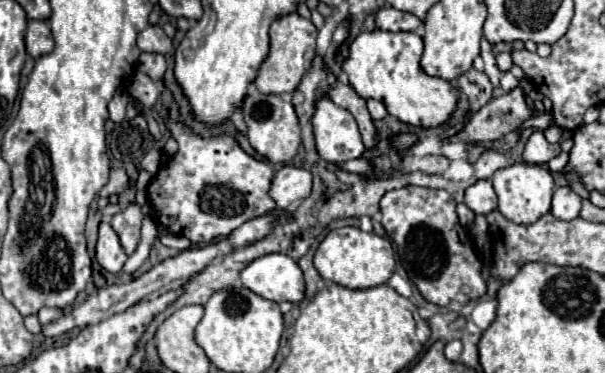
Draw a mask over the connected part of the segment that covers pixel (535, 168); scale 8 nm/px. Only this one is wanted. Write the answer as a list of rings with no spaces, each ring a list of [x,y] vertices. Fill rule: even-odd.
[[[521,162],[501,168],[493,174],[491,182],[499,196],[499,212],[515,224],[533,224],[535,220],[539,220],[543,214],[551,210],[551,196],[555,190],[555,182],[551,172],[539,164]]]

